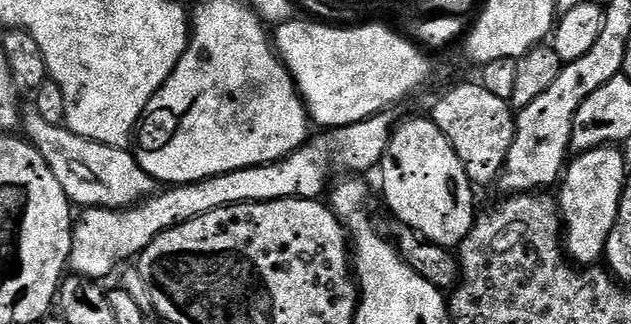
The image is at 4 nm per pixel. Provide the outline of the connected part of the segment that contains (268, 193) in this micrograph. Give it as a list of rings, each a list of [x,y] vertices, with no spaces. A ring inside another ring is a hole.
[[[386,113],[373,115],[364,121],[356,121],[347,127],[336,127],[327,130],[325,133],[318,133],[322,134],[318,136],[315,134],[301,147],[297,147],[292,154],[277,159],[274,163],[265,163],[259,167],[245,167],[228,173],[220,173],[207,179],[201,179],[198,183],[174,185],[132,207],[121,209],[87,207],[81,212],[82,216],[77,216],[74,224],[72,253],[68,264],[69,270],[75,275],[85,276],[86,279],[102,281],[105,280],[105,275],[110,275],[114,270],[116,270],[115,272],[119,270],[118,259],[132,258],[130,260],[133,260],[135,257],[141,256],[147,245],[156,237],[160,237],[160,233],[184,225],[204,213],[212,213],[216,209],[224,209],[234,203],[263,203],[264,201],[280,201],[281,199],[318,199],[325,196],[328,191],[326,182],[329,181],[330,174],[333,171],[350,169],[352,171],[349,172],[362,173],[358,171],[370,171],[373,167],[375,170],[381,164],[392,134],[392,122],[390,123],[388,116],[389,114]]]

